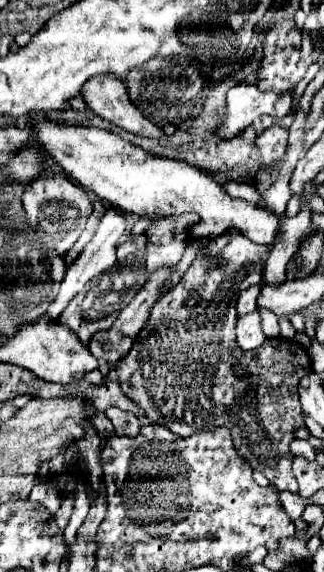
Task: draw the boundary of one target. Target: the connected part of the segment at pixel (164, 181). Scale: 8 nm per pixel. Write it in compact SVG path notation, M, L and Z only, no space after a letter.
M37 116L35 128L39 132L39 142L45 152L51 154L61 168L77 180L87 190L93 190L99 198L119 206L123 212L139 216L167 216L195 212L199 216L197 224L189 228L193 238L211 238L237 228L249 240L273 246L277 242L277 216L259 204L245 202L241 198L231 198L221 182L217 182L209 172L203 172L185 160L155 156L145 152L141 146L123 140L101 128L55 124Z

